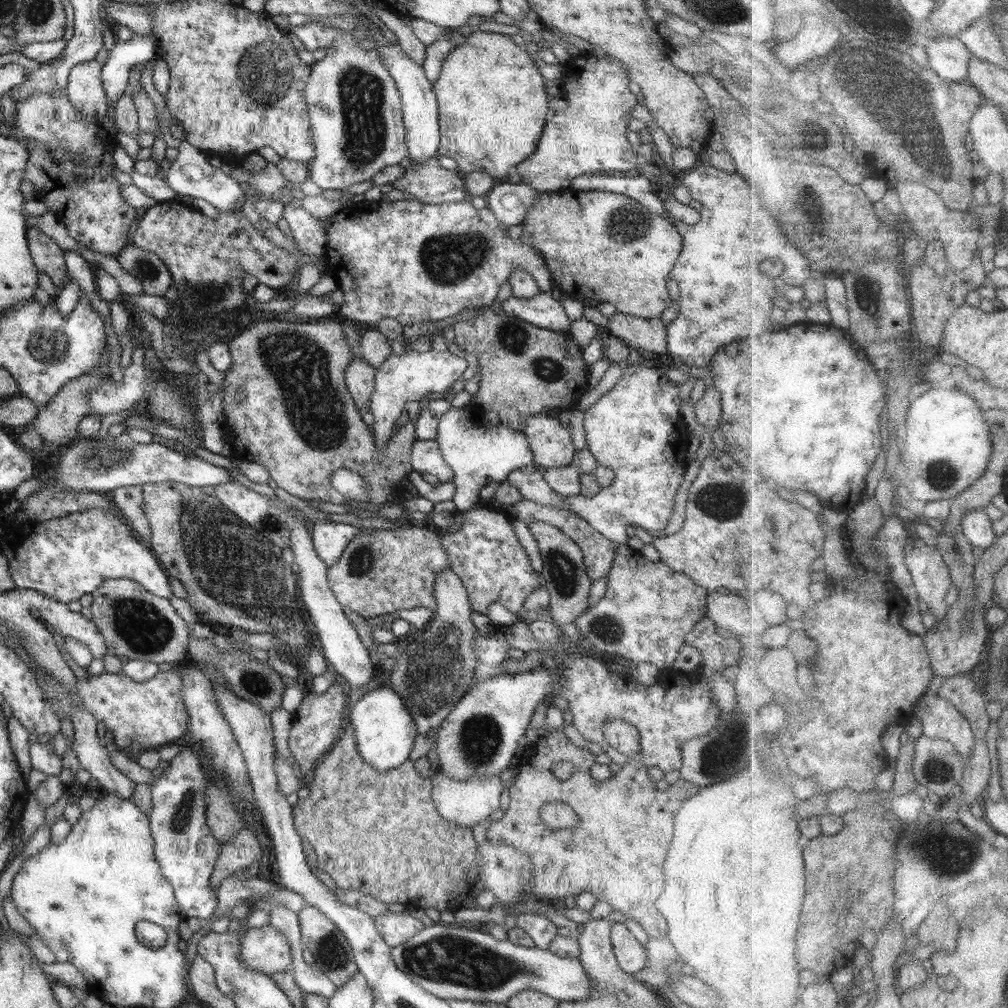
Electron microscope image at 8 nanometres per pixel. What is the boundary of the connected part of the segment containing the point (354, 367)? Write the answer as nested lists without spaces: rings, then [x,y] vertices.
[[[354,357],[346,367],[346,386],[360,414],[366,412],[366,407],[370,408],[370,395],[376,383],[375,369],[364,357]]]

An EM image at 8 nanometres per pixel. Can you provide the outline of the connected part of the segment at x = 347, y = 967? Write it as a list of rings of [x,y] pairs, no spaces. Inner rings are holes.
[[[305,904],[298,912],[302,942],[315,958],[314,969],[321,971],[337,987],[346,985],[358,973],[352,949],[344,933],[320,909]]]

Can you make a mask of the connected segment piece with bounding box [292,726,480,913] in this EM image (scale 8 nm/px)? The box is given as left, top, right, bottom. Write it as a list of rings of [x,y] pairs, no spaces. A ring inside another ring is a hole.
[[[348,726],[342,731],[340,739],[321,760],[314,766],[310,792],[305,798],[299,798],[296,802],[296,808],[292,810],[292,818],[296,832],[312,845],[317,856],[317,866],[327,872],[336,882],[339,889],[357,890],[380,900],[384,904],[401,902],[404,905],[414,904],[418,897],[420,897],[420,906],[436,908],[440,912],[448,910],[448,912],[455,913],[460,907],[463,907],[464,900],[471,896],[473,886],[478,881],[478,874],[480,874],[480,865],[478,865],[478,844],[474,840],[472,829],[466,826],[458,826],[454,822],[448,822],[437,810],[434,800],[431,798],[431,780],[429,778],[422,778],[416,768],[412,759],[406,760],[404,764],[388,770],[388,772],[379,772],[374,766],[370,766],[368,762],[364,762],[364,758],[358,752],[358,746],[354,742],[354,730],[352,726]]]

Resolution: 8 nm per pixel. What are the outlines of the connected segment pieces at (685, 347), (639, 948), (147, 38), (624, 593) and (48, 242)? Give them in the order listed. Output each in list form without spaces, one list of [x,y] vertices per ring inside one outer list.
[[[694,166],[694,170],[682,178],[682,186],[688,188],[691,197],[702,204],[700,220],[690,226],[690,230],[682,230],[682,252],[680,252],[671,272],[679,286],[680,296],[676,301],[680,306],[678,316],[667,324],[668,354],[694,369],[705,369],[711,358],[723,346],[736,340],[762,336],[773,330],[774,323],[780,315],[782,299],[768,298],[768,276],[760,270],[760,264],[770,258],[770,266],[778,268],[780,277],[786,284],[805,286],[811,277],[817,275],[812,268],[810,258],[796,248],[796,244],[786,238],[780,222],[760,222],[760,220],[776,220],[762,204],[760,188],[752,188],[738,174],[727,174],[711,166]]]
[[[612,920],[611,943],[620,968],[630,976],[639,976],[644,972],[647,951],[624,923]]]
[[[134,34],[126,42],[115,42],[101,70],[102,85],[112,106],[129,90],[130,69],[156,57],[157,39],[153,34]]]
[[[620,545],[616,550],[612,567],[608,574],[606,594],[600,602],[592,605],[573,622],[579,628],[587,649],[611,656],[622,656],[636,664],[646,662],[658,669],[671,668],[685,644],[687,635],[695,624],[706,617],[709,591],[696,584],[682,572],[673,571],[664,562],[650,562],[639,551]]]
[[[27,227],[26,238],[29,251],[39,272],[52,278],[52,285],[61,288],[69,282],[69,274],[64,262],[64,250],[38,227]]]

